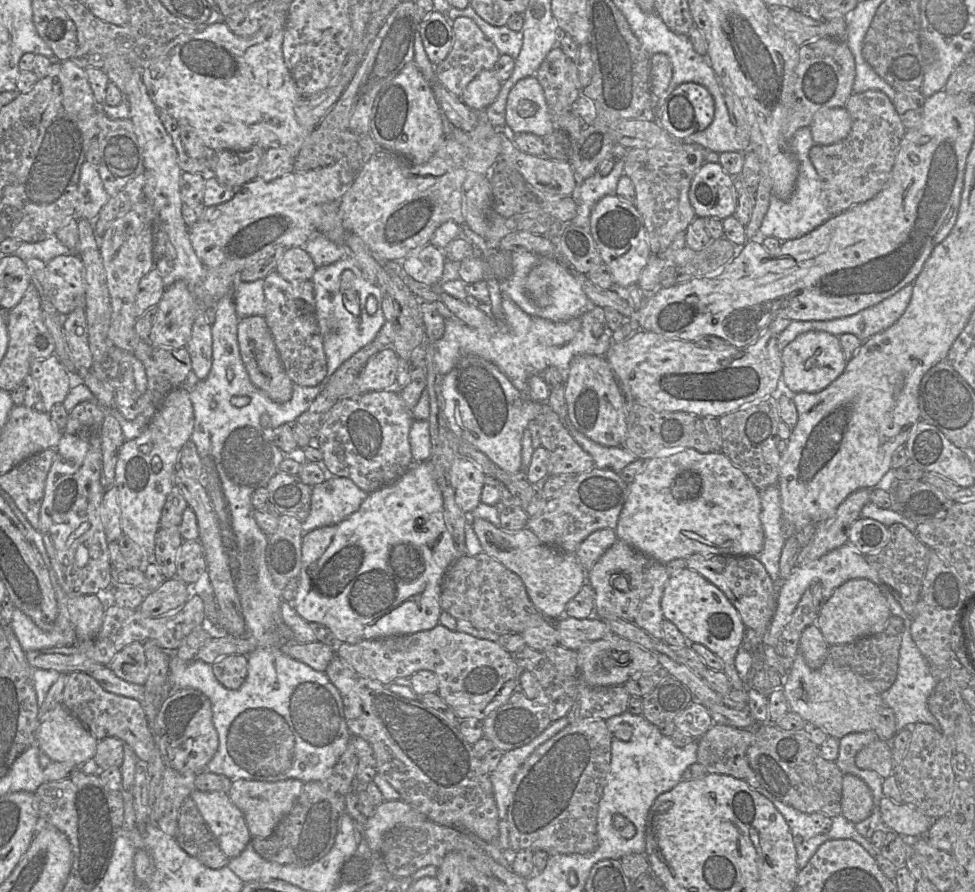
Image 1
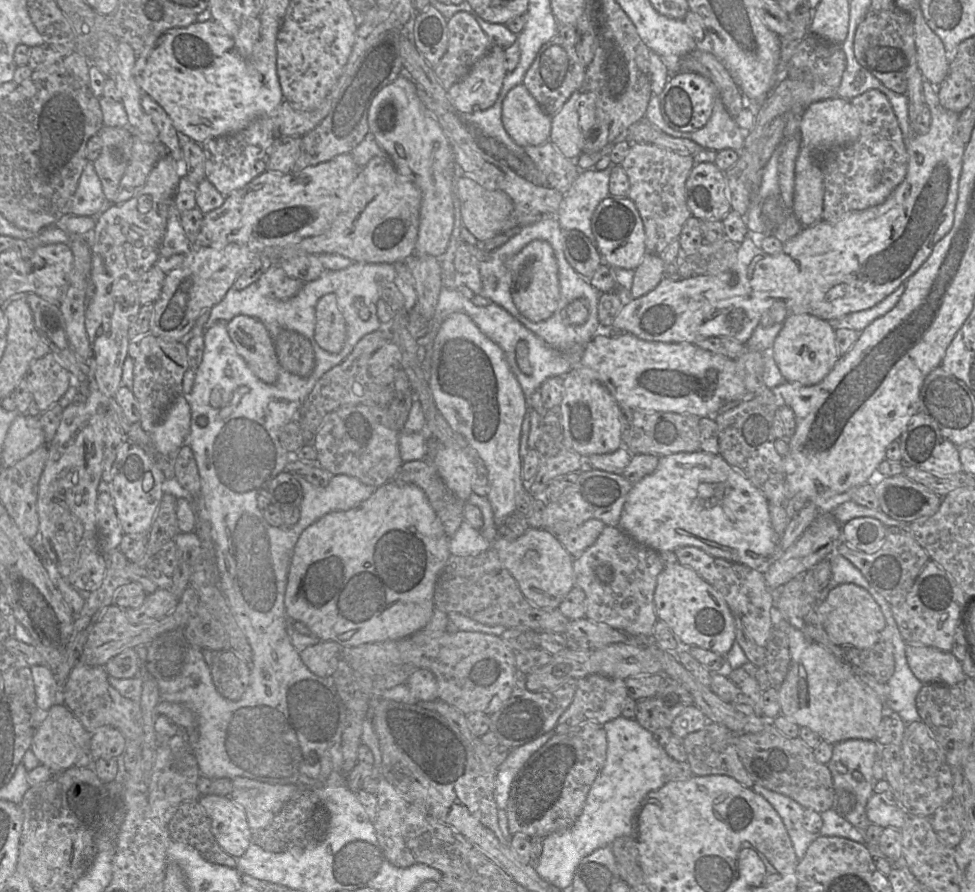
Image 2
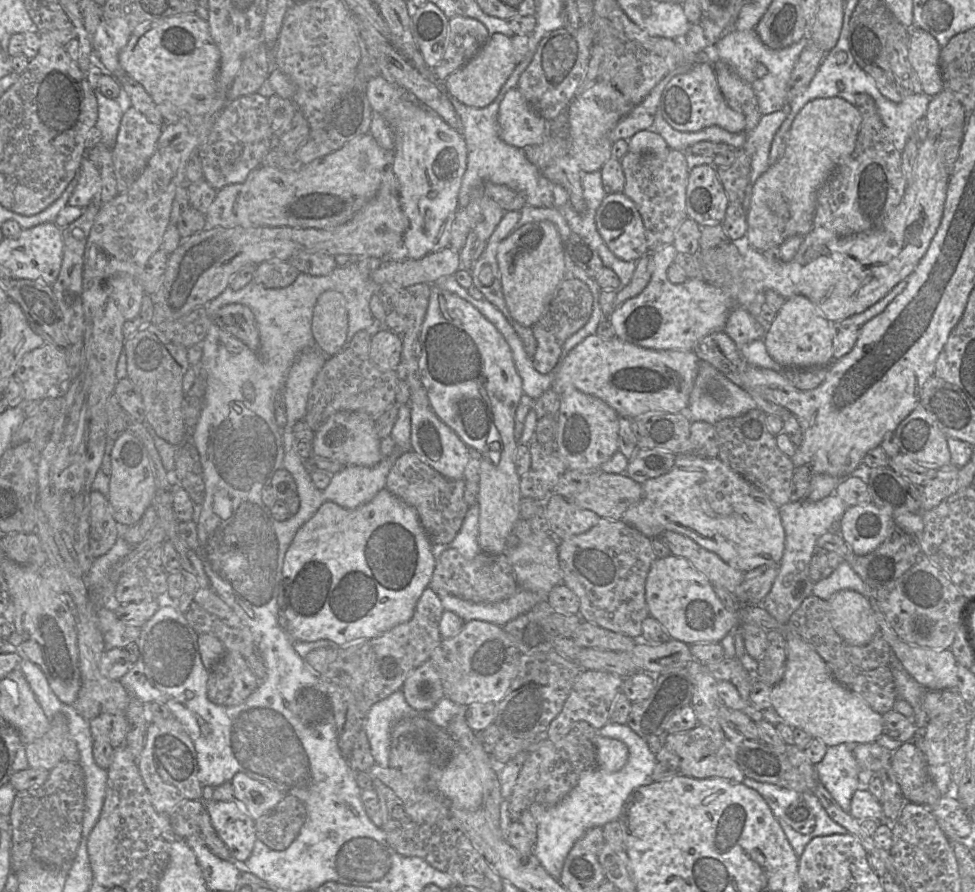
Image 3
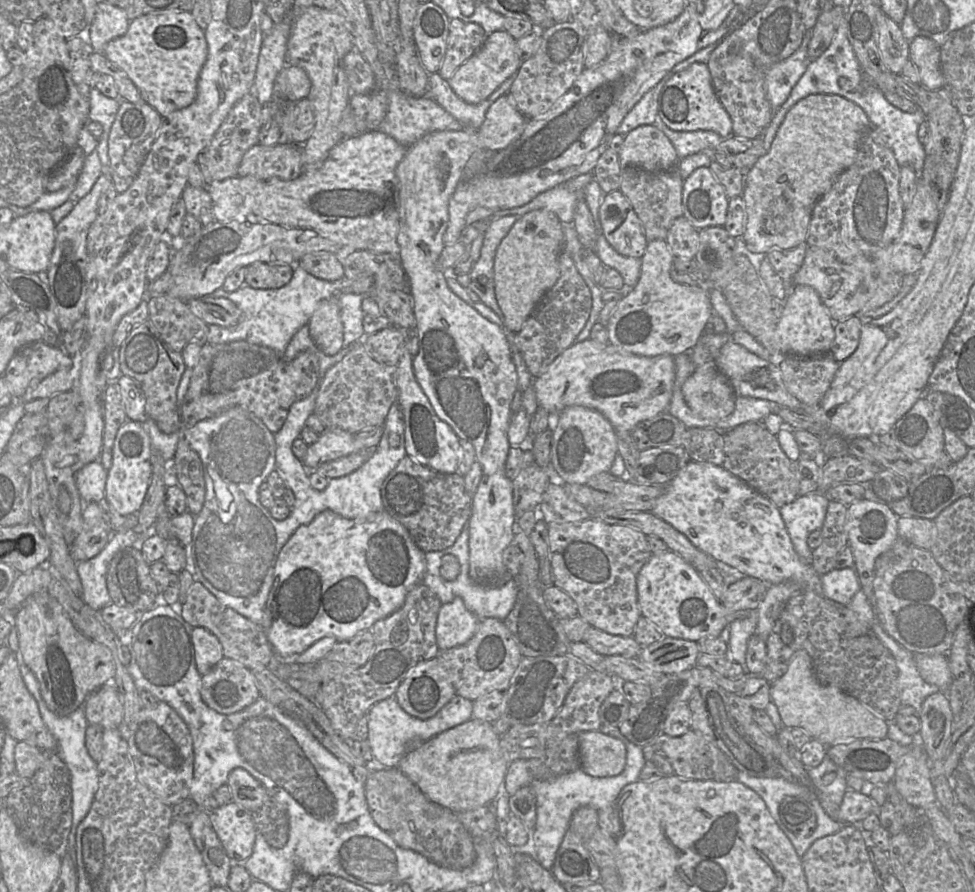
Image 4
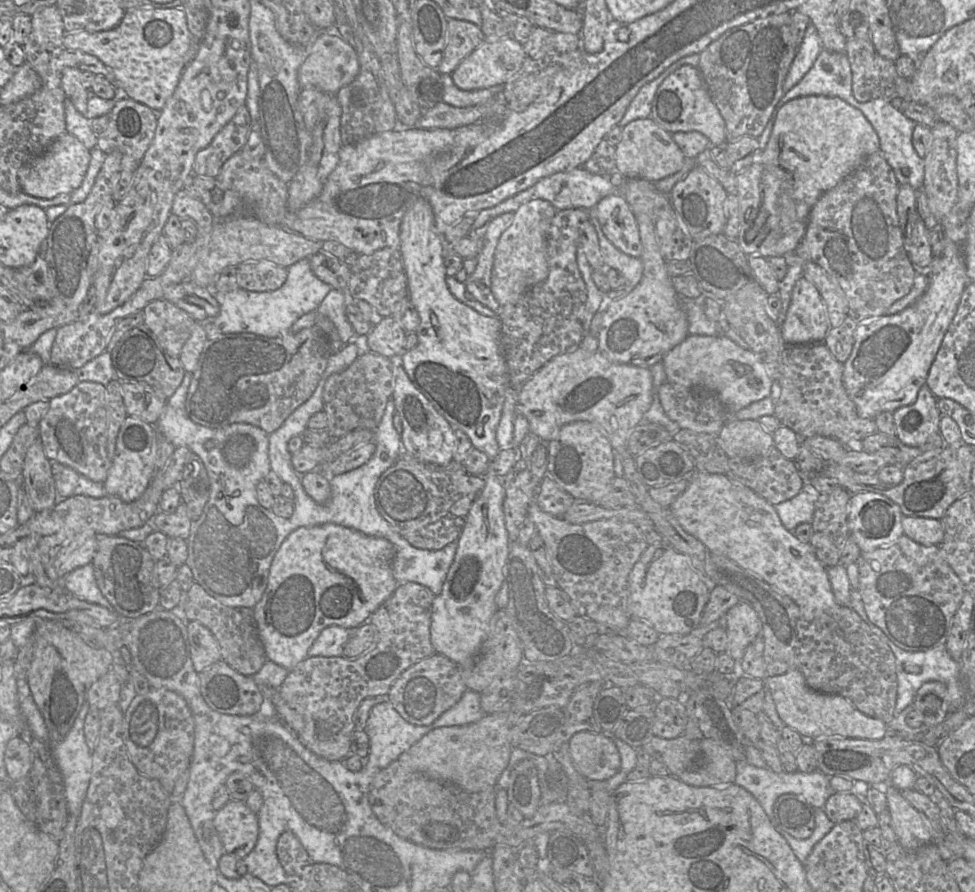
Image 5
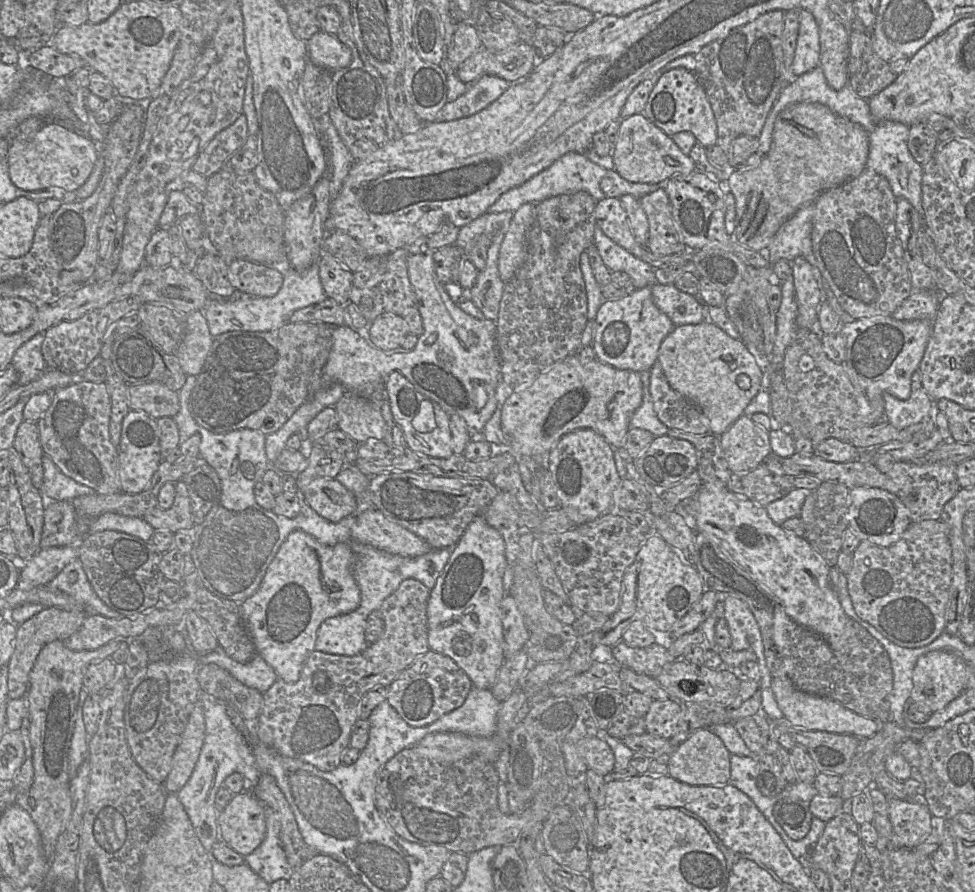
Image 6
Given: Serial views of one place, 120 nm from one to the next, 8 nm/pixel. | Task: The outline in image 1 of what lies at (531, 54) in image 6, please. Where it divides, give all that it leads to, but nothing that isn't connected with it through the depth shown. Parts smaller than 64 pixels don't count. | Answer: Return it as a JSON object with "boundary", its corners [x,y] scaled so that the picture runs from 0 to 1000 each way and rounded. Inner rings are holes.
{"boundary":[[[506,77],[496,78],[478,96],[472,111],[483,123],[497,123],[510,111],[514,95]]]}

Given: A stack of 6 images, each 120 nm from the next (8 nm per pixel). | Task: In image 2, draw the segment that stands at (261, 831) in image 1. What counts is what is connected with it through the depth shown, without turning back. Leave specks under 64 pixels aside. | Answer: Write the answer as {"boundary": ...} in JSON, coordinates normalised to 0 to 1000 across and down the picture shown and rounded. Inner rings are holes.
{"boundary":[[[252,871],[239,873],[237,896],[252,911],[258,933],[273,928],[306,882],[275,879]]]}

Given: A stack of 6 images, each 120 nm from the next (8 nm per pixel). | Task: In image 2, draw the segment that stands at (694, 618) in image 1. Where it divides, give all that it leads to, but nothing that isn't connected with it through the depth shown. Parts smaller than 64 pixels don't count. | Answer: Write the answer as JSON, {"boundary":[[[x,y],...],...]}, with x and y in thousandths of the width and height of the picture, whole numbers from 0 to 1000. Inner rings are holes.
{"boundary":[[[696,630],[682,635],[674,646],[670,673],[674,693],[686,702],[695,720],[743,737],[750,728],[754,719],[751,686],[742,668],[711,638]]]}

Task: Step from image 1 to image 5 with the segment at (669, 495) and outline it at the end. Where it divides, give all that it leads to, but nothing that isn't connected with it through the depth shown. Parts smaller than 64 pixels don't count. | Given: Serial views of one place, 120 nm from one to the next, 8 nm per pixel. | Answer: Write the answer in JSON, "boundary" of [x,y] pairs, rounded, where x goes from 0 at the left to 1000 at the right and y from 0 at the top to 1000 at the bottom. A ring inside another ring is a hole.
{"boundary":[[[710,529],[705,547],[688,564],[686,571],[698,591],[717,605],[727,619],[746,624],[775,643],[798,664],[809,668],[826,694],[833,695],[861,678],[850,654],[848,637],[837,624],[831,608],[819,607],[803,590],[793,566],[770,548],[752,540],[746,533]]]}

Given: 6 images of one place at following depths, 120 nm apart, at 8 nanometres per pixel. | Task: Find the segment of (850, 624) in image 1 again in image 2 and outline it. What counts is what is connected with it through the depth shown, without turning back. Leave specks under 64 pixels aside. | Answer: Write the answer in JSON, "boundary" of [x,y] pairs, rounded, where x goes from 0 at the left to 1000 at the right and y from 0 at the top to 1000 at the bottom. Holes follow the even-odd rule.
{"boundary":[[[875,654],[856,658],[835,683],[851,717],[861,724],[874,724],[880,728],[893,726],[901,720],[909,702],[904,682],[893,666]]]}

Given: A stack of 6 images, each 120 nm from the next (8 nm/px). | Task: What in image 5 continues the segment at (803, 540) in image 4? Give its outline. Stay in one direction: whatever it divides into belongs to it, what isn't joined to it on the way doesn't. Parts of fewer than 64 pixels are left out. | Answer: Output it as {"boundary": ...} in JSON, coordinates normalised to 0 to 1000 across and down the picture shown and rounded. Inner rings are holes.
{"boundary":[[[830,543],[813,558],[793,566],[803,590],[810,596],[822,586],[832,586],[836,564],[842,553]]]}

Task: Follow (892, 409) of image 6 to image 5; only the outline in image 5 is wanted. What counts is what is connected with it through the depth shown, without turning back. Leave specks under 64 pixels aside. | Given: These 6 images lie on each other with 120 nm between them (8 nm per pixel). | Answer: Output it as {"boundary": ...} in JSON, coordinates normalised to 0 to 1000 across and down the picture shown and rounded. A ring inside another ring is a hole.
{"boundary":[[[948,430],[936,453],[923,456],[915,463],[919,489],[927,499],[946,501],[957,487],[964,484],[966,465],[961,448],[952,432]]]}

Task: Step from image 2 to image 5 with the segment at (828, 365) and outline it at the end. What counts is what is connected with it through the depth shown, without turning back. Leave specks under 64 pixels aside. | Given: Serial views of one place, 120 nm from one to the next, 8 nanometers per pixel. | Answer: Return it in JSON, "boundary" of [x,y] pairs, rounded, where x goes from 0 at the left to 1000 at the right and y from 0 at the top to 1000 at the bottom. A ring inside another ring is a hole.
{"boundary":[[[823,308],[802,363],[804,382],[806,386],[845,383],[851,368],[848,344],[840,325]]]}

